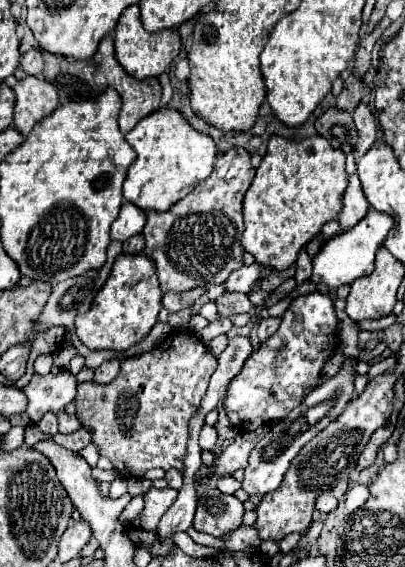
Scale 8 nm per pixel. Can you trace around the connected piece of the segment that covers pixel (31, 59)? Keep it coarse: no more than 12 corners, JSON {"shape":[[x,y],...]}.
{"shape":[[32,48],[20,58],[28,76],[42,74],[40,50]]}

